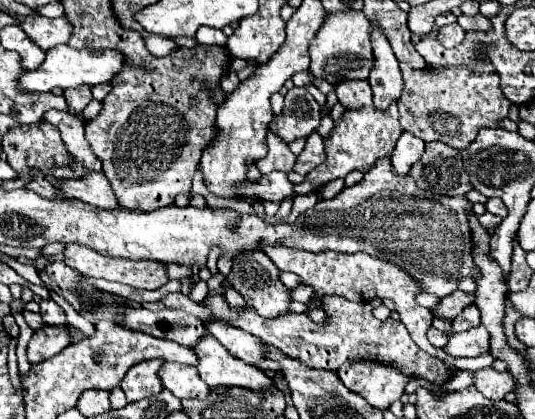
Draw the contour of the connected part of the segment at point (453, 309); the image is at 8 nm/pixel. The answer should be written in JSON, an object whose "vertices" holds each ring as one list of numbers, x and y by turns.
{"vertices":[[453,291,451,295,445,295,441,299,441,305,433,309,433,315,445,317,445,319,455,319,465,307,475,303,475,293,463,293,463,291]]}

